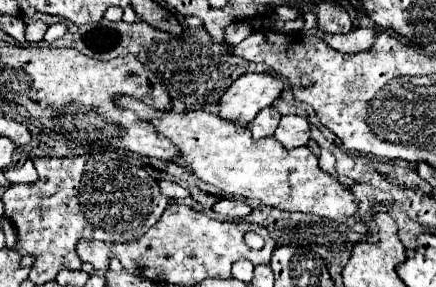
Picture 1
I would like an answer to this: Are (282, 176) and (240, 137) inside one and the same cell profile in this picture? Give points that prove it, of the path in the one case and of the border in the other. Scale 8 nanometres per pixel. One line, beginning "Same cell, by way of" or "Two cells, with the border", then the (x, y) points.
Same cell, by way of (254, 166)

